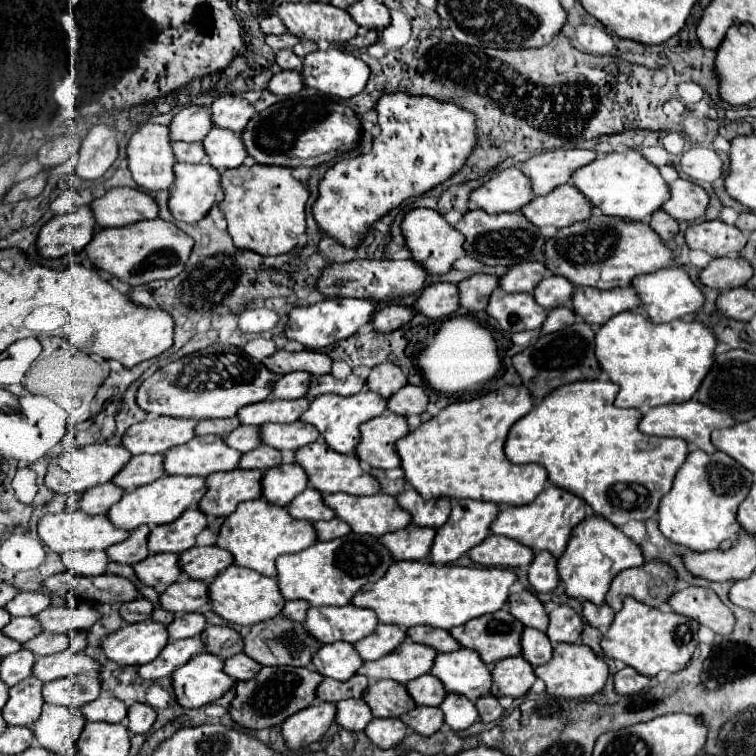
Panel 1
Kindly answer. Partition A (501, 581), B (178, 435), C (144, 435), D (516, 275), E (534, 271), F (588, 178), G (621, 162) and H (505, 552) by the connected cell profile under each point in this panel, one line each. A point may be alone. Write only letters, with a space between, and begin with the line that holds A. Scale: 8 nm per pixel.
A
B C
D E
F G
H

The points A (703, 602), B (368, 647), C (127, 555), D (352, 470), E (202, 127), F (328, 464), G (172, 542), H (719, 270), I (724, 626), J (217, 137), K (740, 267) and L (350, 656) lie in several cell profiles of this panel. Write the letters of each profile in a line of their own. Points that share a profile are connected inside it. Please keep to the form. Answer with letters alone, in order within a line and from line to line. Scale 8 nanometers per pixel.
A I
B
C
D F
E
G
H K
J
L

